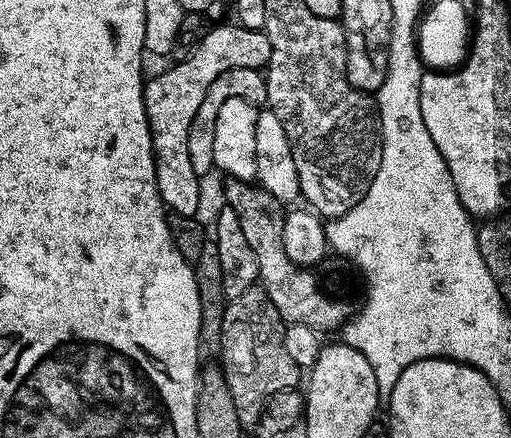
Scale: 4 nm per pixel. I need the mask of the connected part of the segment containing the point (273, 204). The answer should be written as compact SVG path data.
M225 180L224 203L239 218L239 226L243 226L243 235L255 254L257 263L257 279L260 287L275 302L275 310L279 310L285 324L302 324L318 330L324 328L340 329L350 319L346 312L333 312L333 304L325 304L325 308L313 308L313 300L317 300L317 290L308 286L295 288L287 287L287 250L283 250L283 226L285 225L286 209L280 200L277 200L266 188L253 182L244 180Z

